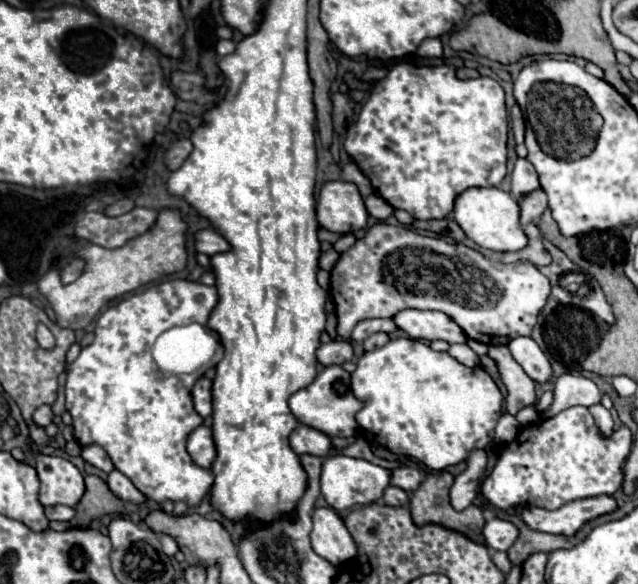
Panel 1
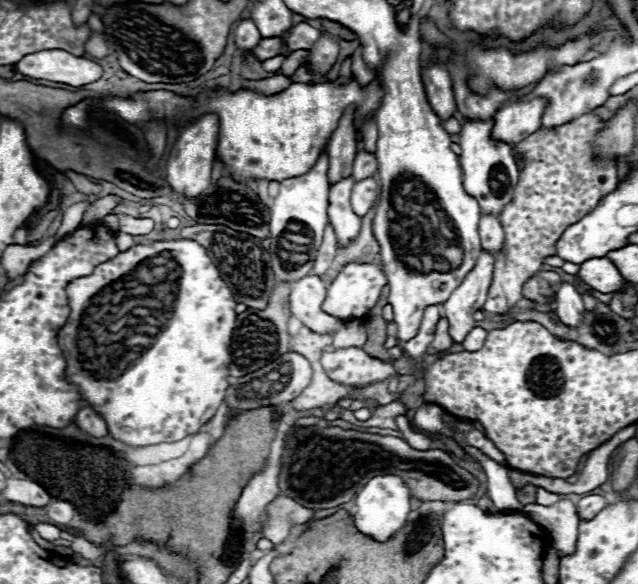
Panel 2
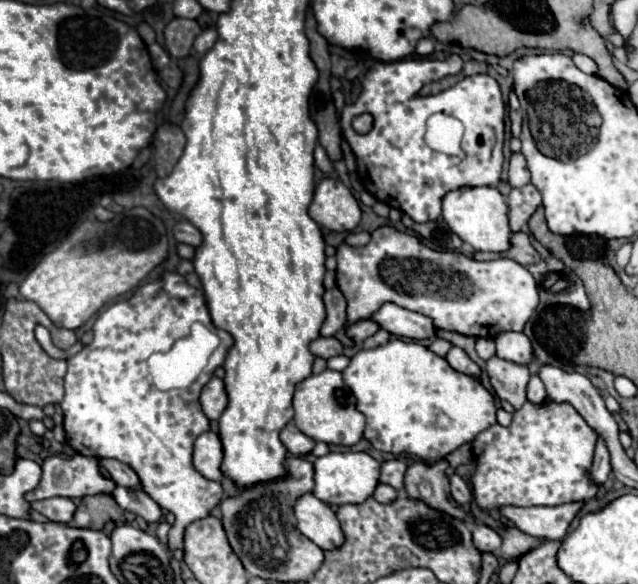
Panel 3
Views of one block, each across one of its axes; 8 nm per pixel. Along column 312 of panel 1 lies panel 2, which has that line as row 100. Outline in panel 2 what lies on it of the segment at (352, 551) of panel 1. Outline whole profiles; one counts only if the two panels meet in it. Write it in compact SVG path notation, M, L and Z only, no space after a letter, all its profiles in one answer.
M516 98L510 104L502 106L494 116L494 138L498 138L500 142L518 144L522 138L540 128L546 104L546 98L532 98L528 102Z

